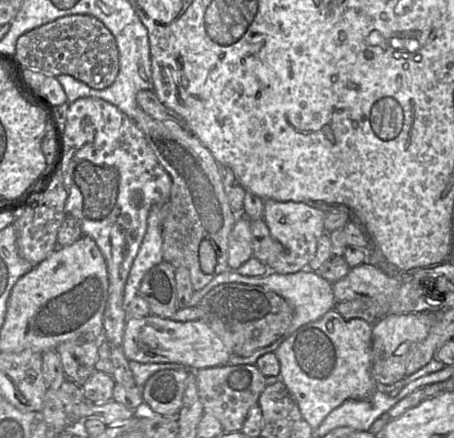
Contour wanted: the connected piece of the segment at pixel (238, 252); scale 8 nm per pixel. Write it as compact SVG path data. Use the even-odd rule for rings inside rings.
M238 214L228 242L228 265L236 270L253 257L251 220Z

